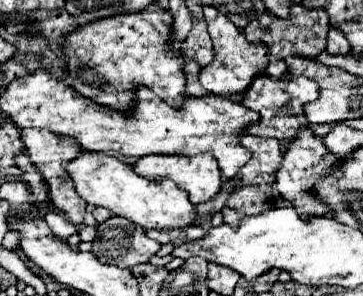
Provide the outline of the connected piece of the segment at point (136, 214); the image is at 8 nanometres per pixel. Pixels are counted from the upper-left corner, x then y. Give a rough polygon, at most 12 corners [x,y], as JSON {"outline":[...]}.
{"outline":[[79,153],[75,191],[143,229],[181,229],[195,205],[117,157]]}

